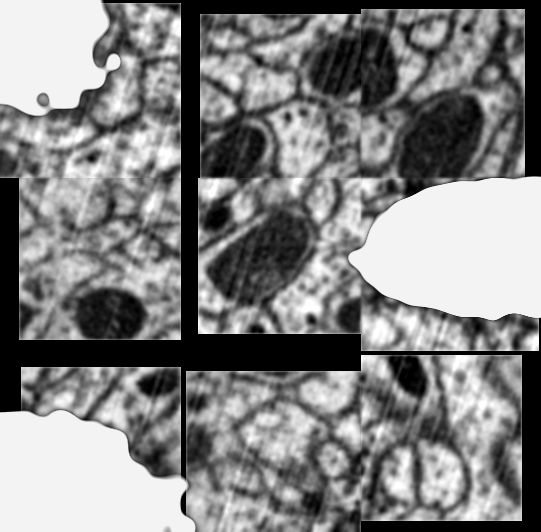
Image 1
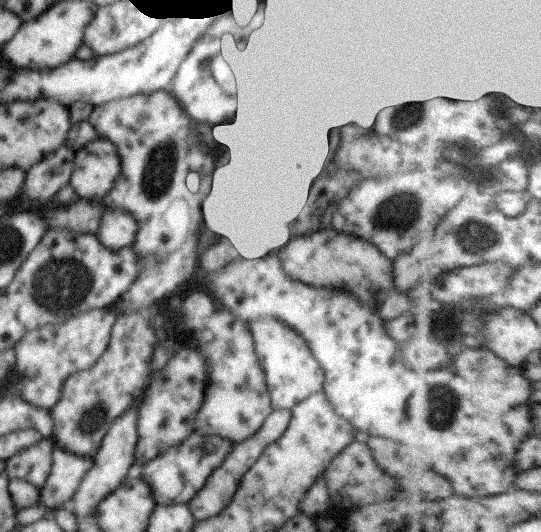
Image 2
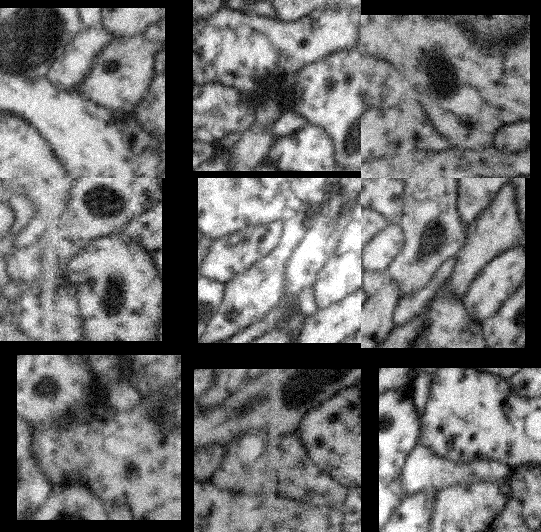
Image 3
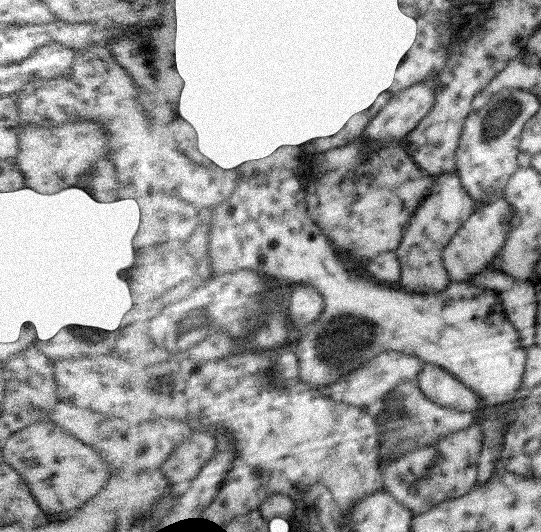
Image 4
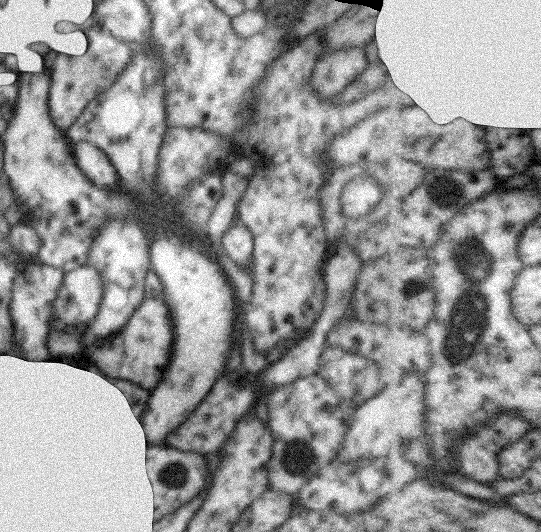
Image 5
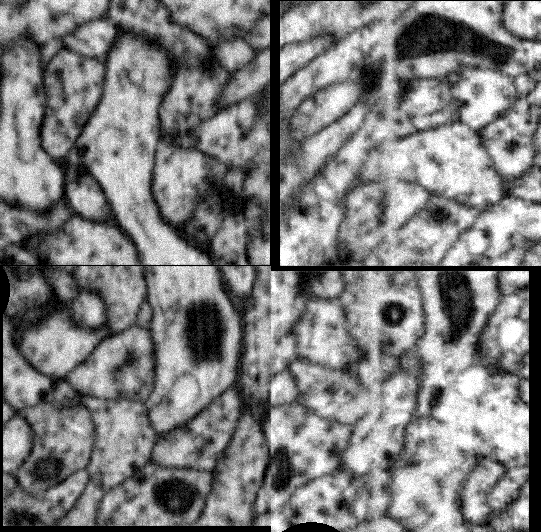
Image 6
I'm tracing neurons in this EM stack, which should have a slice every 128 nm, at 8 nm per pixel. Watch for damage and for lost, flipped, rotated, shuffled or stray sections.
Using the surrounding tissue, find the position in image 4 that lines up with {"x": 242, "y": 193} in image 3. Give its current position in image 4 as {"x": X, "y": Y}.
{"x": 352, "y": 170}

